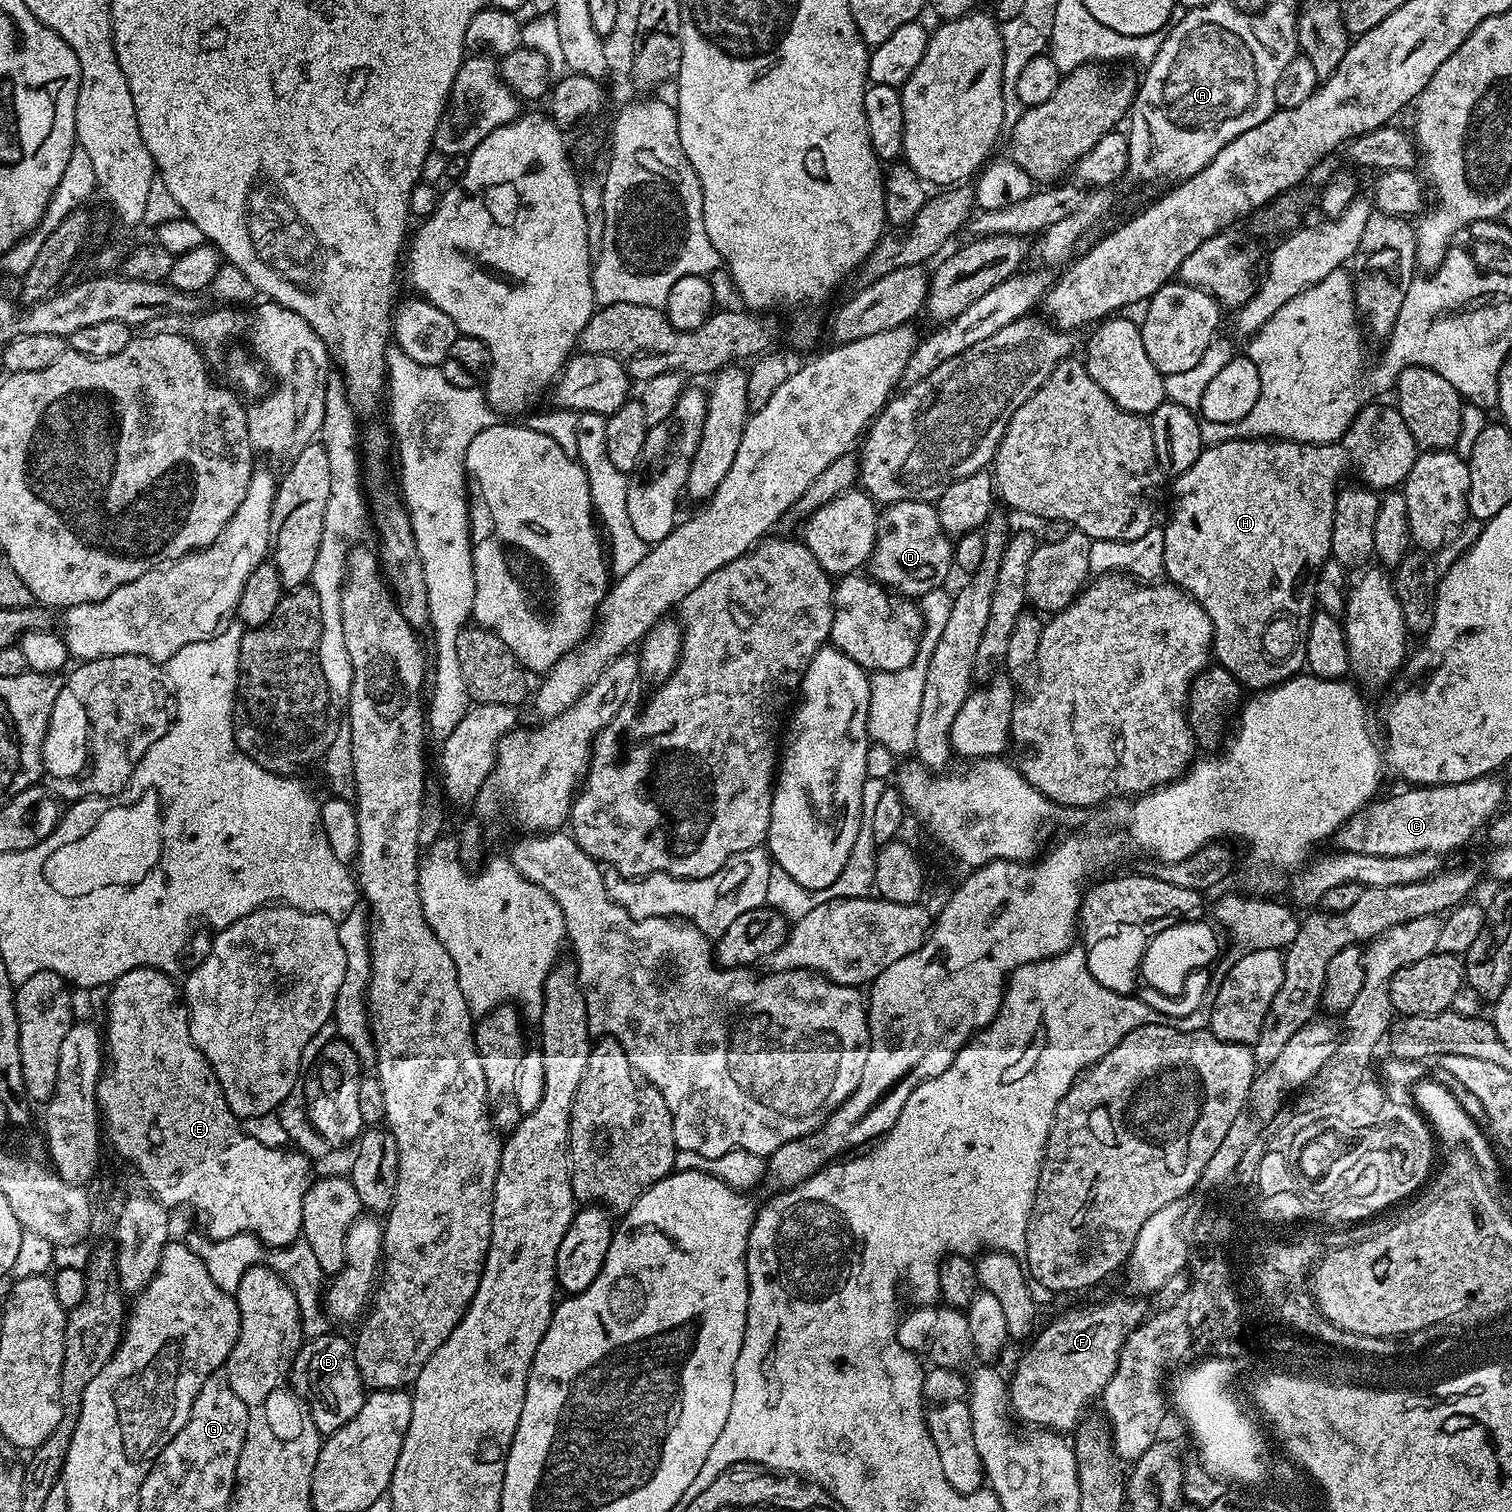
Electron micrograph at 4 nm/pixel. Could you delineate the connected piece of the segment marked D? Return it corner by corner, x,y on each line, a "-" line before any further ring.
899,500
898,502
894,502
893,504
889,504
879,509
876,518
876,541
874,542
874,550
870,554
870,558
866,565
866,572
877,584
883,584
885,588
891,590
893,593
899,594
901,597
919,598
925,596
930,590
941,587
941,585
945,583
943,580
947,578
948,571
953,571
954,568
954,561
952,559
953,547
953,541
942,530
942,522
938,522
935,503
926,500

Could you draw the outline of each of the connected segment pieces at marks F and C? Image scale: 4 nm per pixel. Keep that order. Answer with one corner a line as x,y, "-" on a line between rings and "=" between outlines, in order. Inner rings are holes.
1104,1300
1101,1304
1076,1308
1046,1328
1041,1327
1031,1341
1033,1344
1025,1350
1016,1368
1016,1377
1010,1380
1013,1413
1021,1421
1024,1419
1028,1426
1056,1426
1052,1424
1058,1423
1064,1416
1064,1404
1056,1392
1068,1392
1069,1425
1079,1424
1089,1411
1088,1403
1095,1396
1097,1399
1108,1385
1108,1380
1114,1378
1126,1338
1145,1319
1146,1311
1140,1300
=
1487,776
1467,780
1466,783
1416,786
1390,798
1377,799
1352,816
1336,833
1334,842
1343,852
1368,856
1406,857
1422,853
1444,856
1444,853
1468,843
1479,829
1481,831
1495,817
1504,798
1504,786
1496,778

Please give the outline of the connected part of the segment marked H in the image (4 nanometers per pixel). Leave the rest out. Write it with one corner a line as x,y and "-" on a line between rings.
1365,403
1357,412
1352,423
1348,425
1344,435
1334,444
1299,444
1297,440
1278,440
1275,438
1237,438
1235,440
1223,440
1221,444
1210,444
1205,447
1200,456
1180,476
1175,477
1170,484
1170,496
1176,501
1172,504
1172,513
1168,516
1168,524
1164,529
1164,576
1178,588
1191,594
1206,610
1206,614
1212,623
1212,651
1214,660
1219,667
1230,670
1234,678
1245,689
1263,690
1274,688
1283,684
1292,676
1297,675
1306,664
1306,642
1308,631
1314,611
1314,600
1311,595
1304,596
1304,587
1308,584
1308,576
1315,577
1320,567
1330,559
1332,554
1332,527
1334,526
1334,506
1336,505
1336,493
1341,487
1344,475
1353,468
1359,479
1367,487
1380,490
1385,487
1384,479
1391,474
1392,468
1384,464
1384,460
1396,460
1397,481
1404,481
1414,466
1418,449
1410,430
1406,430
1406,422
1402,422
1402,414
1391,403
1368,404

